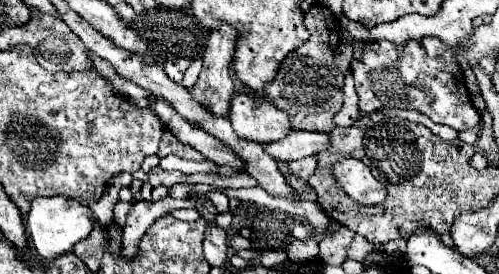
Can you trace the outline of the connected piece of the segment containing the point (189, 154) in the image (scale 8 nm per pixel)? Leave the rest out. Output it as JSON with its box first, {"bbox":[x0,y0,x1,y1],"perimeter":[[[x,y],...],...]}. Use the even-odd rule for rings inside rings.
{"bbox":[158,131,202,159],"perimeter":[[[164,131],[162,141],[160,141],[160,149],[158,149],[158,157],[166,157],[166,155],[178,155],[182,159],[202,159],[202,155],[198,151],[194,151],[192,147],[180,143],[170,131]]]}

